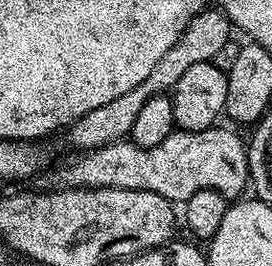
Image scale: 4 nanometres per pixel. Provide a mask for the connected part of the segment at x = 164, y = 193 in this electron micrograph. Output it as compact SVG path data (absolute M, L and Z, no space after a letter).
M215 125L203 131L176 129L171 135L164 137L160 145L152 145L152 149L137 147L129 141L119 141L98 147L94 151L75 154L75 159L60 164L51 173L49 186L54 189L140 189L148 193L160 193L160 197L169 199L175 205L185 204L186 199L192 197L192 193L200 193L200 189L212 189L227 197L241 196L241 191L247 190L250 181L247 144L236 132L222 126Z

